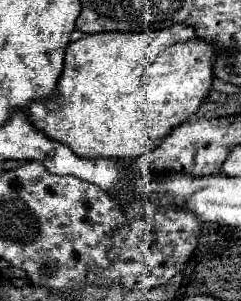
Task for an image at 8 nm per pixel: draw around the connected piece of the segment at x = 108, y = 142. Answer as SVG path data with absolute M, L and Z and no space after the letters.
M170 25L166 29L156 29L156 31L146 31L146 33L120 33L120 31L108 31L108 33L94 33L94 35L84 35L80 41L74 41L66 47L66 59L64 59L64 71L60 75L58 81L58 97L52 97L50 101L32 101L28 107L28 115L30 121L36 129L44 131L50 139L60 141L64 145L68 145L76 155L80 157L118 157L118 159L136 159L140 155L144 155L146 151L154 149L156 143L160 143L162 139L166 139L166 135L170 135L170 129L176 129L178 125L182 125L184 121L188 121L204 103L204 99L208 97L210 89L212 89L212 65L216 61L216 49L212 43L198 39L194 27L190 25Z

